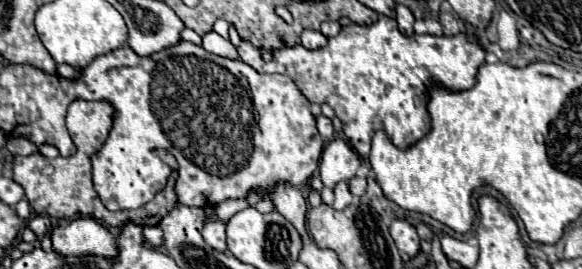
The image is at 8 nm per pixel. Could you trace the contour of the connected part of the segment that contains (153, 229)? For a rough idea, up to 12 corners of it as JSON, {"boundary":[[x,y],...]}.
{"boundary":[[146,226],[144,238],[150,246],[162,246],[162,230]]}

